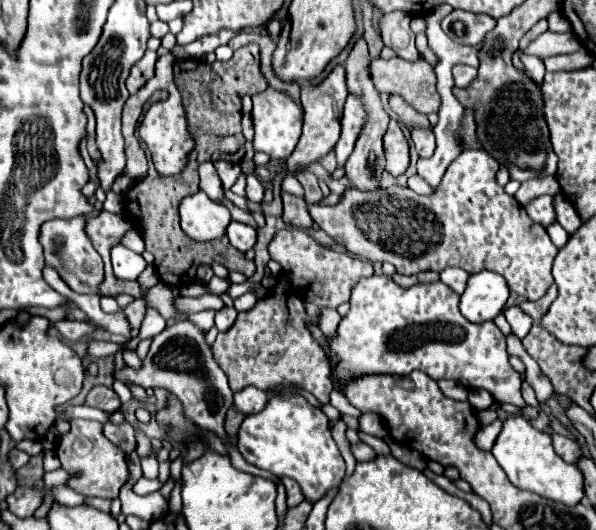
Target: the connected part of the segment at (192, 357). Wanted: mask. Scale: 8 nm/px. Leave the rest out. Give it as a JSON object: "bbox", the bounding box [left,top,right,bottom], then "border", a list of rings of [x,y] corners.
{"bbox":[111,320,279,484],"border":[[[189,320],[175,322],[173,326],[167,326],[161,334],[157,334],[153,338],[153,344],[149,348],[147,358],[141,360],[139,370],[123,366],[121,370],[113,370],[111,376],[123,384],[169,390],[171,394],[175,394],[181,400],[185,418],[189,418],[193,424],[199,424],[199,426],[219,434],[221,439],[226,441],[228,456],[235,468],[254,476],[267,478],[275,484],[278,483],[279,478],[266,470],[249,464],[240,452],[227,442],[228,434],[223,428],[223,420],[225,420],[225,412],[233,404],[233,392],[227,384],[227,376],[223,374],[223,370],[219,368],[219,364],[215,362],[215,358],[211,354],[211,346],[205,342],[205,334],[201,330],[197,330]]]}

